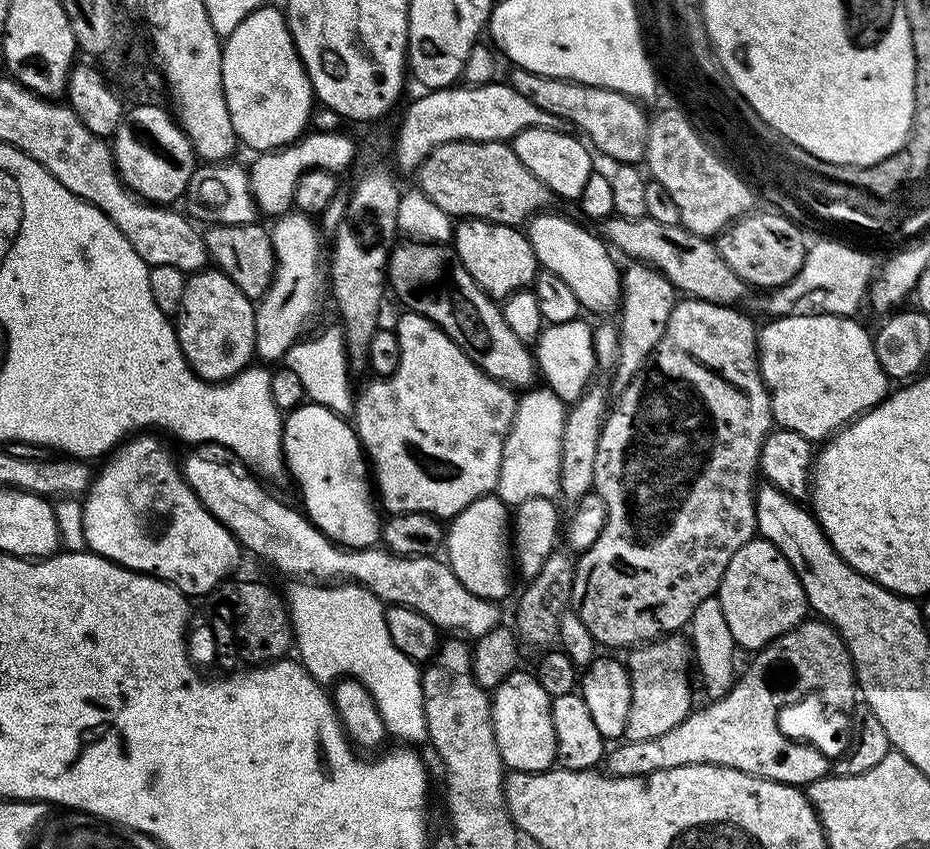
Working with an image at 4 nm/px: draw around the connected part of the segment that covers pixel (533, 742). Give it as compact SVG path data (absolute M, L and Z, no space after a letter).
M517 670L491 693L492 725L498 742L498 754L504 760L505 769L513 772L547 772L556 764L554 721L550 718L552 697L538 686L531 671Z

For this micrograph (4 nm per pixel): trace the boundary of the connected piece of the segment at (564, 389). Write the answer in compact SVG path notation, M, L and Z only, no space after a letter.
M577 318L561 324L541 327L540 337L534 341L535 367L539 375L544 375L543 383L554 392L565 405L571 406L593 383L592 375L598 372L594 354L593 325L584 318Z

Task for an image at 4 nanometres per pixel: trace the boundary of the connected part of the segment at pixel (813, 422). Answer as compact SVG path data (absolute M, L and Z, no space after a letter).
M778 316L767 321L768 325L765 328L761 327L758 332L758 360L760 356L760 361L758 361L758 367L760 369L760 379L764 381L764 384L768 388L768 394L772 397L772 419L775 421L779 427L789 428L790 430L794 430L798 434L802 434L805 436L807 440L811 440L813 442L823 442L828 439L829 436L840 431L841 428L844 427L845 424L851 422L851 420L856 419L856 417L861 416L863 412L868 411L869 408L874 407L875 404L880 404L884 397L888 395L890 391L890 378L888 375L884 373L882 370L882 364L878 362L878 356L876 354L876 345L874 343L874 336L871 331L867 332L866 329L863 328L862 325L859 324L859 319L850 317L850 316Z

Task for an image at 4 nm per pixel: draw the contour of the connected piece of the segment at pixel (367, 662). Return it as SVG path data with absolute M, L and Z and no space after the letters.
M292 582L286 591L288 615L292 617L292 634L295 647L300 648L299 659L304 669L321 684L328 686L341 678L351 678L362 682L374 694L374 702L384 720L389 733L401 736L401 741L421 740L427 737L426 718L424 717L424 695L422 694L422 672L417 661L412 660L390 638L386 626L385 605L368 588L351 582L340 582L329 586L324 582Z

